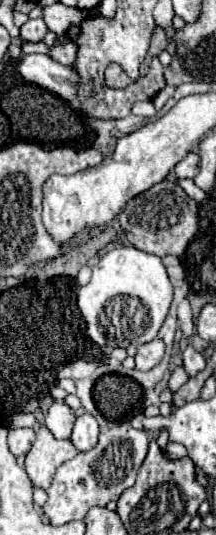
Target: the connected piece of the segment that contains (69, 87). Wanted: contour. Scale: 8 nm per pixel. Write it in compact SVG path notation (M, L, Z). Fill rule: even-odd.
M23 53L17 61L17 71L25 81L45 87L51 93L63 97L65 101L75 101L79 77L75 75L73 67L65 67L53 61L49 55Z

